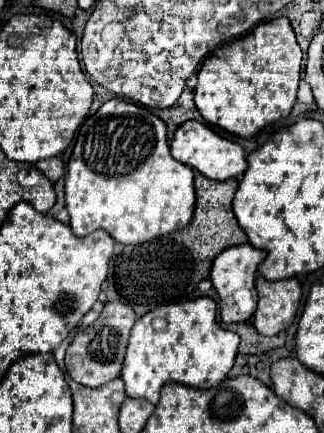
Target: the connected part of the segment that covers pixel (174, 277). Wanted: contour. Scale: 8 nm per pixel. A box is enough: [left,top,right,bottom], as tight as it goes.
[114,172,248,304]

